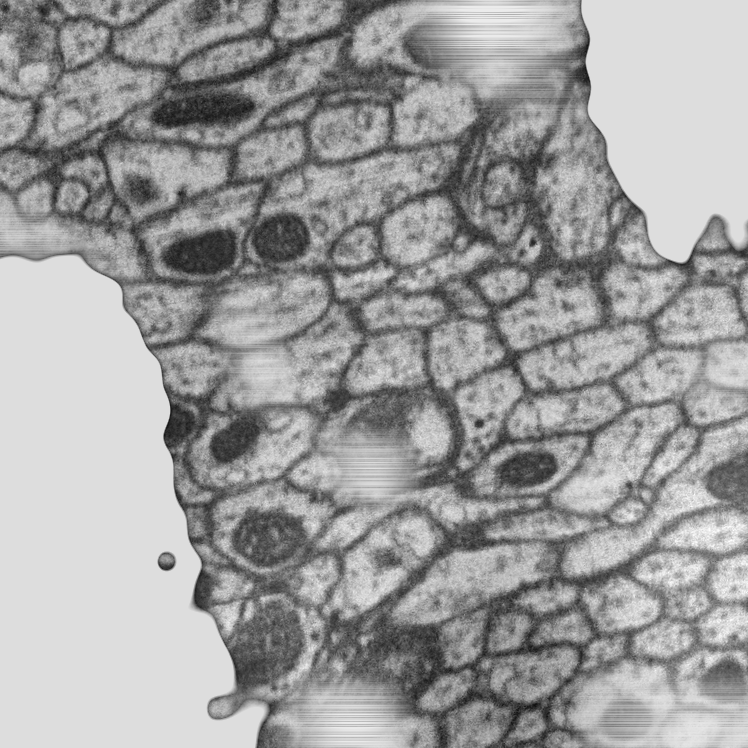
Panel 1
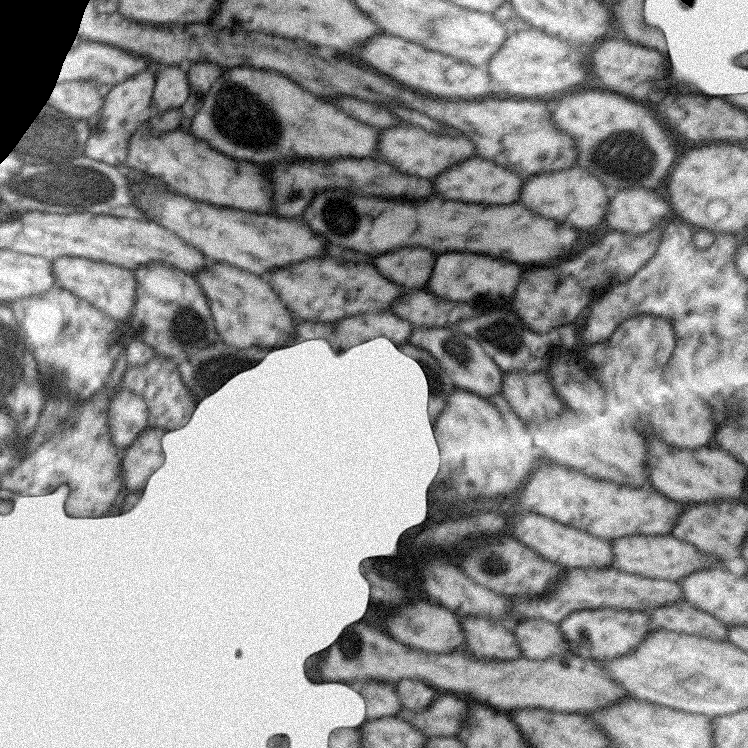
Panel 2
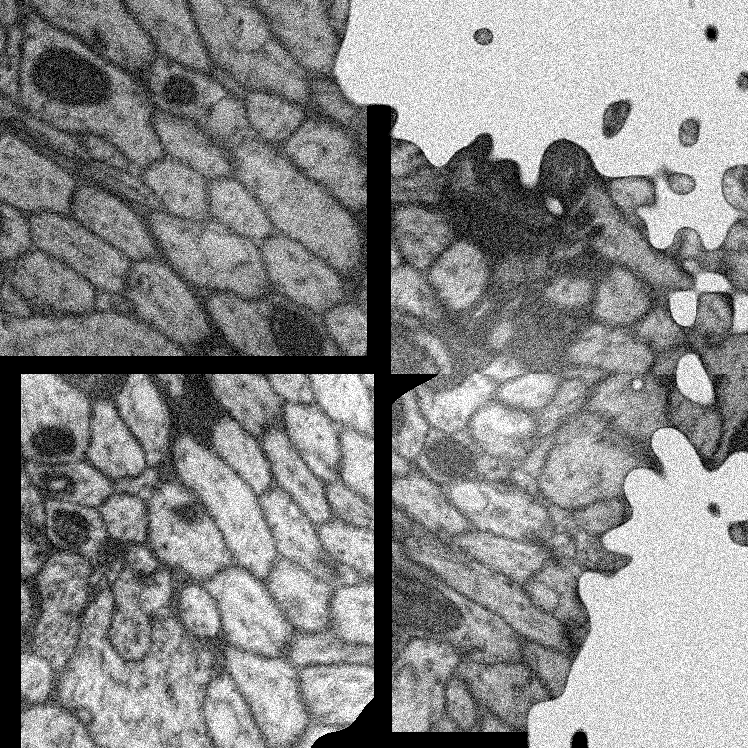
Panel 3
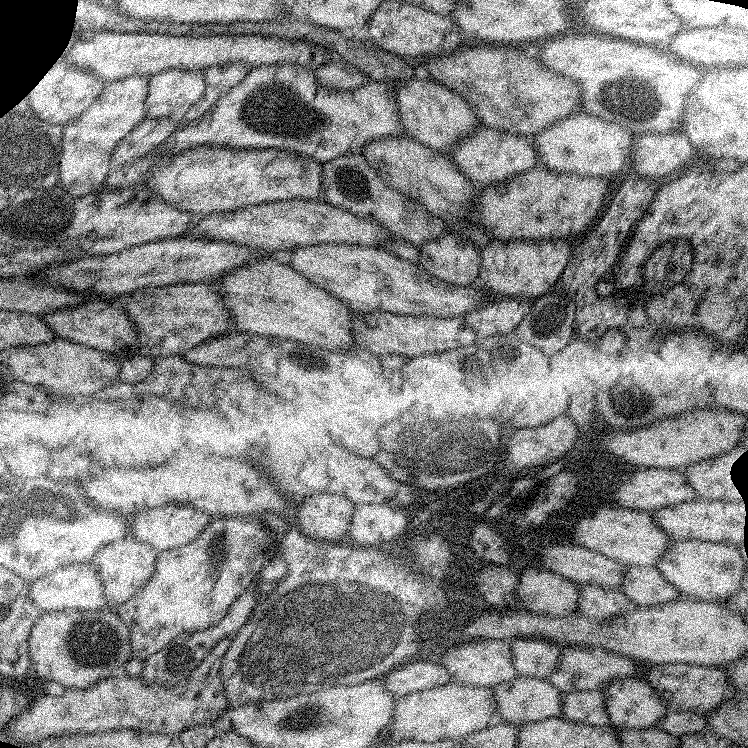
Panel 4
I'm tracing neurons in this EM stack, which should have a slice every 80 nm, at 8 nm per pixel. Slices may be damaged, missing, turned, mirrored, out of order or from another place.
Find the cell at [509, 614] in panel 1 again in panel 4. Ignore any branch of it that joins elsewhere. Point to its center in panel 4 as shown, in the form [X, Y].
[485, 664]

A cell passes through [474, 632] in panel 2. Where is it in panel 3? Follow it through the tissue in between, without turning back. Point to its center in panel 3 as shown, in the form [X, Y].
[662, 328]

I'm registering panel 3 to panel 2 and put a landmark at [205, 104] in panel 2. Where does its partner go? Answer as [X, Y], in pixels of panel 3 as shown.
[22, 57]

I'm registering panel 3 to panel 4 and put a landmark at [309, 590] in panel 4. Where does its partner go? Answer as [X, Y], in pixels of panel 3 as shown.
[486, 177]

